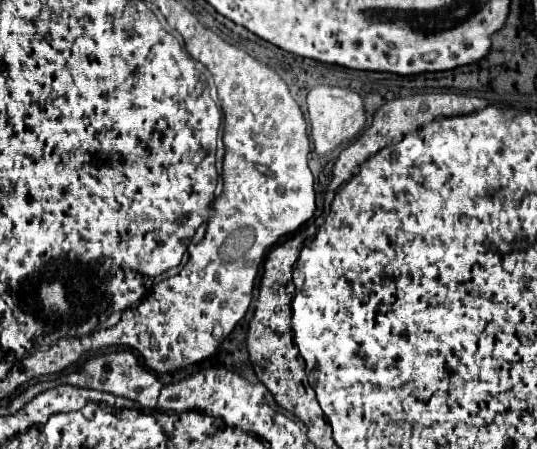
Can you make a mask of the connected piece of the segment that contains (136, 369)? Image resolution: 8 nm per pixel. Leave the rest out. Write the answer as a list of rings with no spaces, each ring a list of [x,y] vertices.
[[[129,349],[89,359],[87,361],[87,373],[75,371],[75,373],[65,377],[65,383],[77,385],[77,387],[89,387],[89,389],[97,389],[97,391],[107,391],[107,393],[113,393],[119,397],[127,397],[145,409],[153,409],[157,405],[159,393],[163,389],[163,383],[157,379],[157,375],[153,371],[147,371]]]

